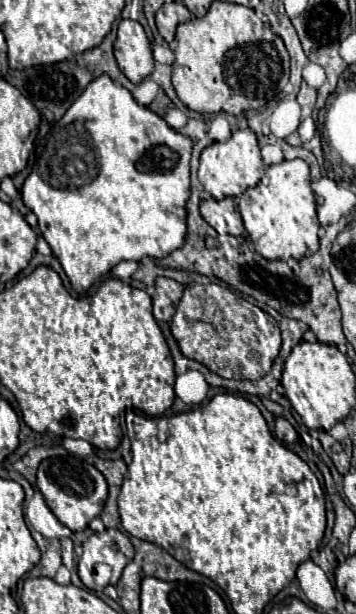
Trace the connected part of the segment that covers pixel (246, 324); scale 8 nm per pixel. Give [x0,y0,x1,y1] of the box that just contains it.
[170,284,282,380]

